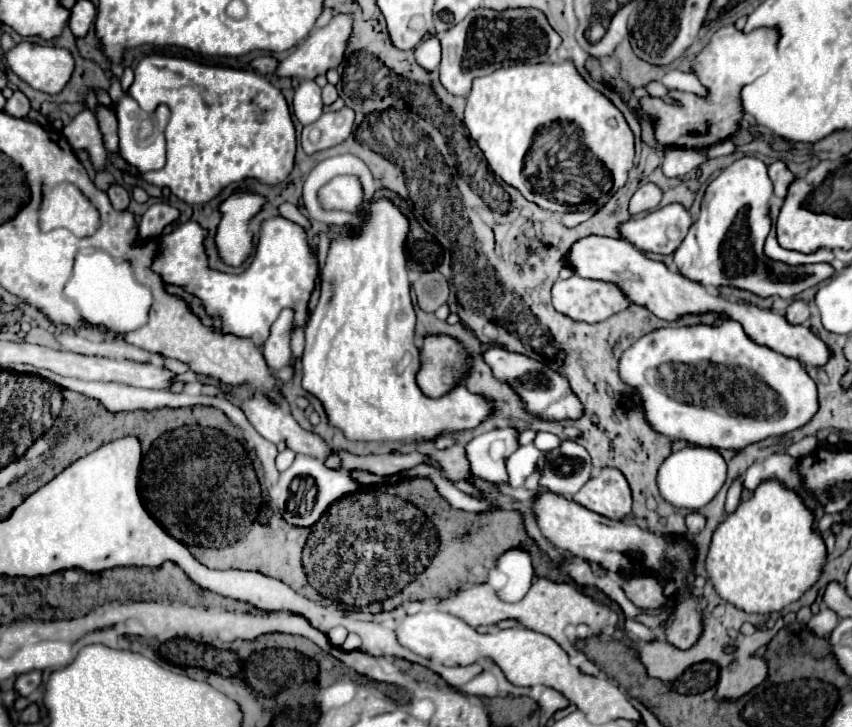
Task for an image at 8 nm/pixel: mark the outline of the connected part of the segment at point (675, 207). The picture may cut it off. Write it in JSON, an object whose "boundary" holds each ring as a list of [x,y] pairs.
{"boundary":[[[670,204],[642,218],[632,218],[618,226],[624,240],[632,242],[642,252],[672,254],[688,228],[692,226],[692,216],[682,204]]]}

